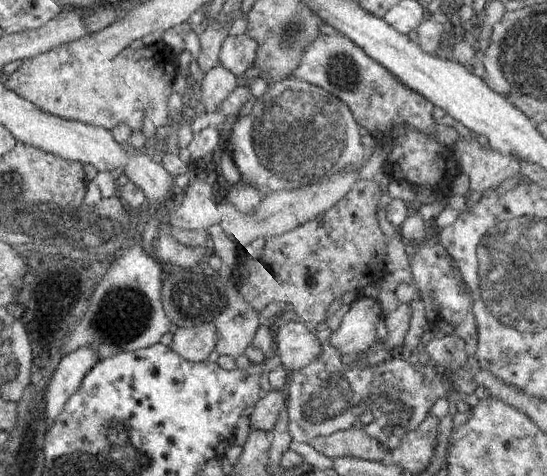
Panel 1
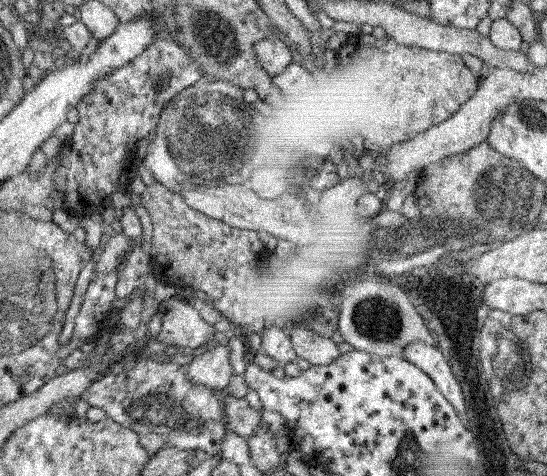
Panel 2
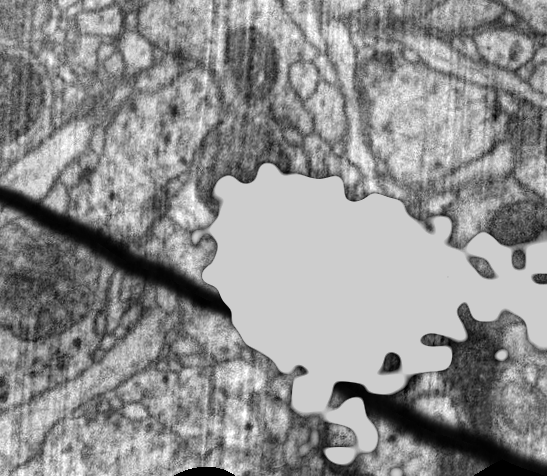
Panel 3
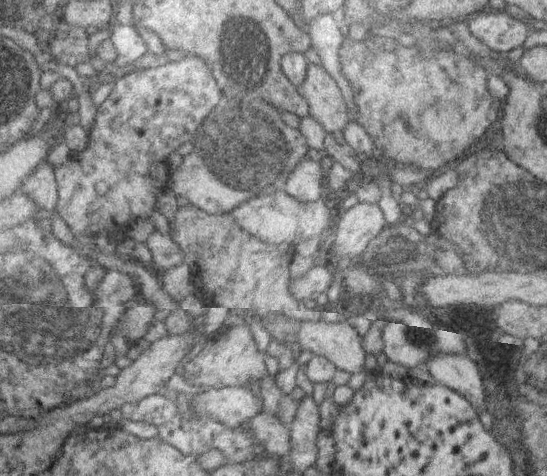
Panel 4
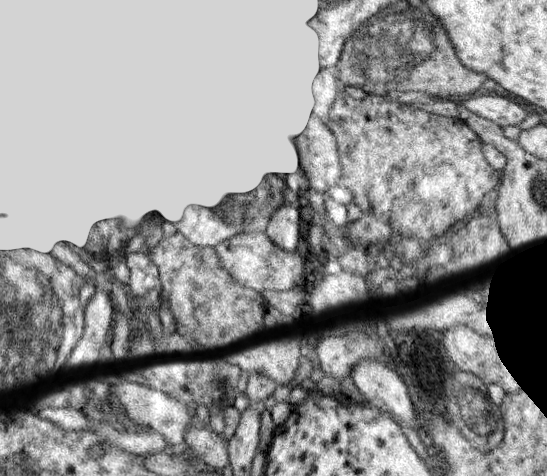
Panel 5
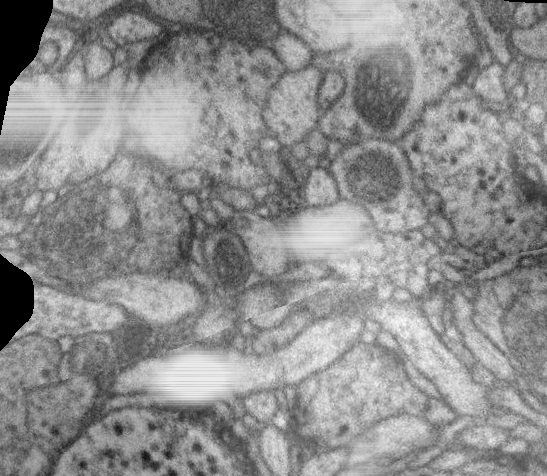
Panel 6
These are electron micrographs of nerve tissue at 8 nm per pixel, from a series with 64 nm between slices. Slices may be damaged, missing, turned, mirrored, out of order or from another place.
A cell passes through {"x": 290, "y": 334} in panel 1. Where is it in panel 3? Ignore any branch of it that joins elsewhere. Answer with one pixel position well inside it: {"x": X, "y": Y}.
{"x": 237, "y": 377}

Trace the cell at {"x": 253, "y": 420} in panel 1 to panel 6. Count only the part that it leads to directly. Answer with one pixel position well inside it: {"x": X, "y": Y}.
{"x": 316, "y": 470}

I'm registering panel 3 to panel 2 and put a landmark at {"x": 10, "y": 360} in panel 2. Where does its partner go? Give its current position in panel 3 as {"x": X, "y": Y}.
{"x": 48, "y": 340}

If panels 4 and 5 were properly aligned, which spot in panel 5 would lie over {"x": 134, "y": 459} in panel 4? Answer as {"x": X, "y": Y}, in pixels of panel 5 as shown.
{"x": 46, "y": 446}

